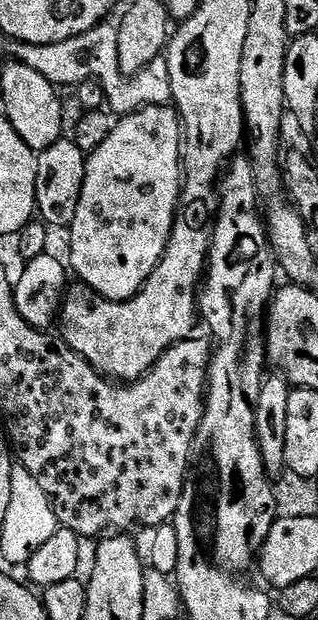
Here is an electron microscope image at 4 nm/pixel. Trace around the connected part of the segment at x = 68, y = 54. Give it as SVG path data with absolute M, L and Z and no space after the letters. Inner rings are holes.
M105 20L85 34L74 36L70 40L62 40L58 44L42 44L41 46L19 47L19 61L30 68L42 72L46 80L50 80L57 88L64 86L79 87L81 82L95 81L104 85L104 96L107 105L113 111L127 116L144 109L146 106L167 106L172 102L172 80L167 57L161 56L135 77L128 77L119 68L119 25Z

